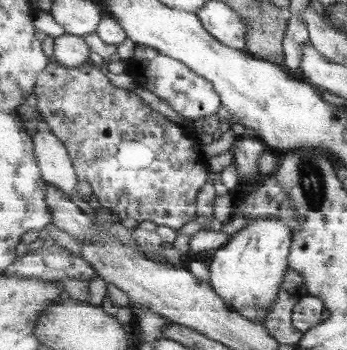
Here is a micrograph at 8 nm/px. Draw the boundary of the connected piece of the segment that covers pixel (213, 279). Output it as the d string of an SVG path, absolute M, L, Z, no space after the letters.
M262 218L233 236L233 241L217 249L210 262L210 283L233 311L251 322L265 324L270 306L279 298L286 274L290 269L293 235L284 219Z

